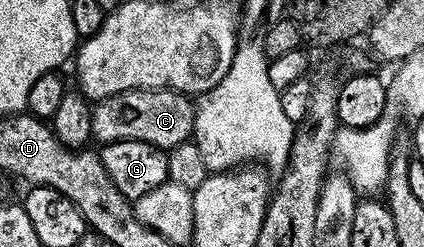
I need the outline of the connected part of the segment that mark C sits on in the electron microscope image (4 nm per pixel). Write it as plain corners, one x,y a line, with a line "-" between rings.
170,88
127,90
92,105
93,140
101,146
134,140
168,150
190,143
196,113
194,101
184,92
173,92

